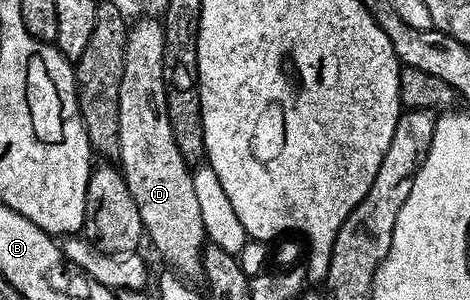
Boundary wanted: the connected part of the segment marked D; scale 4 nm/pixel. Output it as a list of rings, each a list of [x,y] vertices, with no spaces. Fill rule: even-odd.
[[[143,18],[127,32],[123,75],[119,89],[119,153],[122,178],[141,212],[146,237],[176,274],[199,280],[203,276],[203,248],[207,242],[201,208],[193,189],[193,170],[181,156],[167,111],[167,85],[163,79],[163,27]]]

